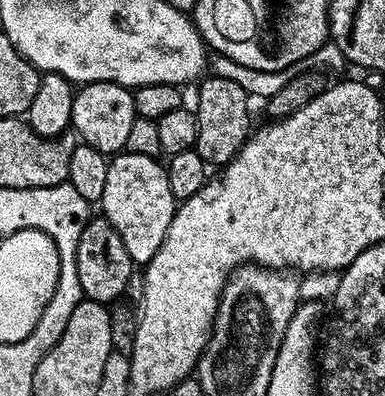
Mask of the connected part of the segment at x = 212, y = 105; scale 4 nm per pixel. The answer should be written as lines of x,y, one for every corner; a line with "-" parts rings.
224,75
207,79
205,78
199,84
200,92
196,95
194,114
198,125
198,135
194,150
204,163
220,169
248,142
250,132
253,130
252,111
248,108
248,91
238,80
227,79

